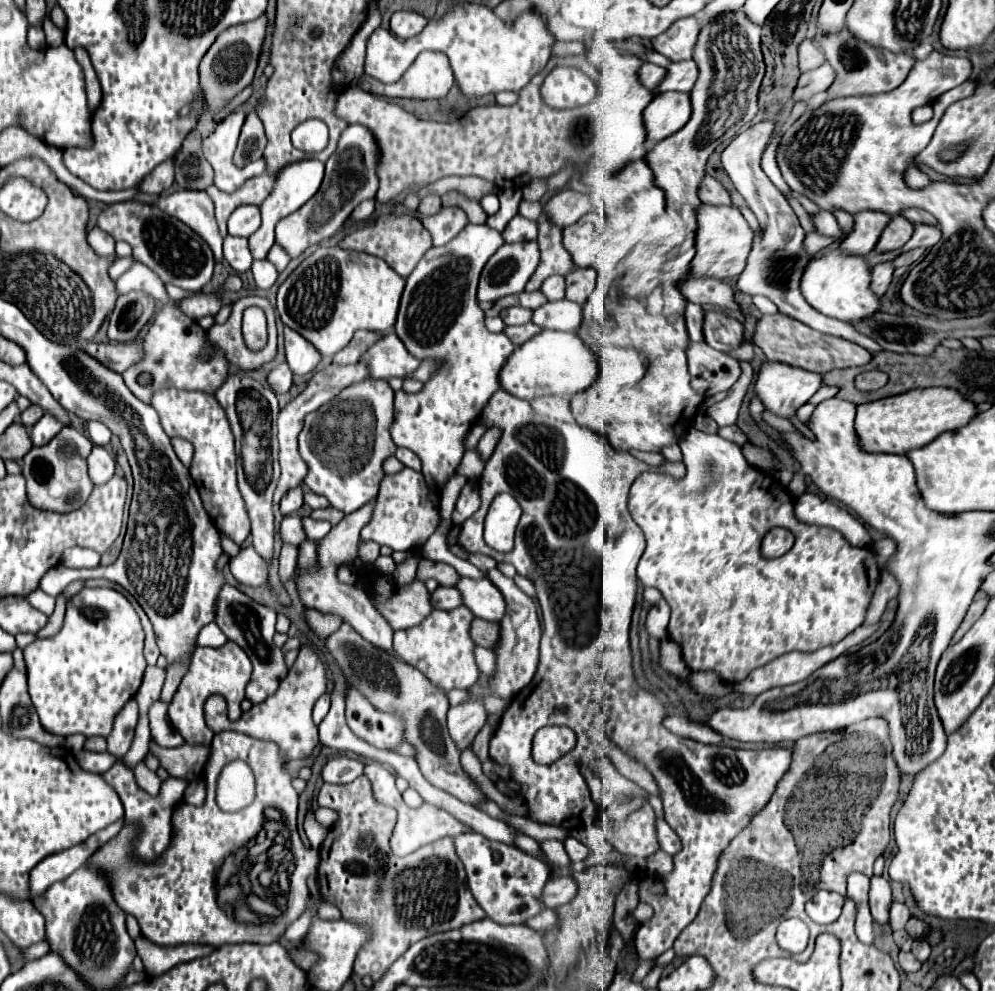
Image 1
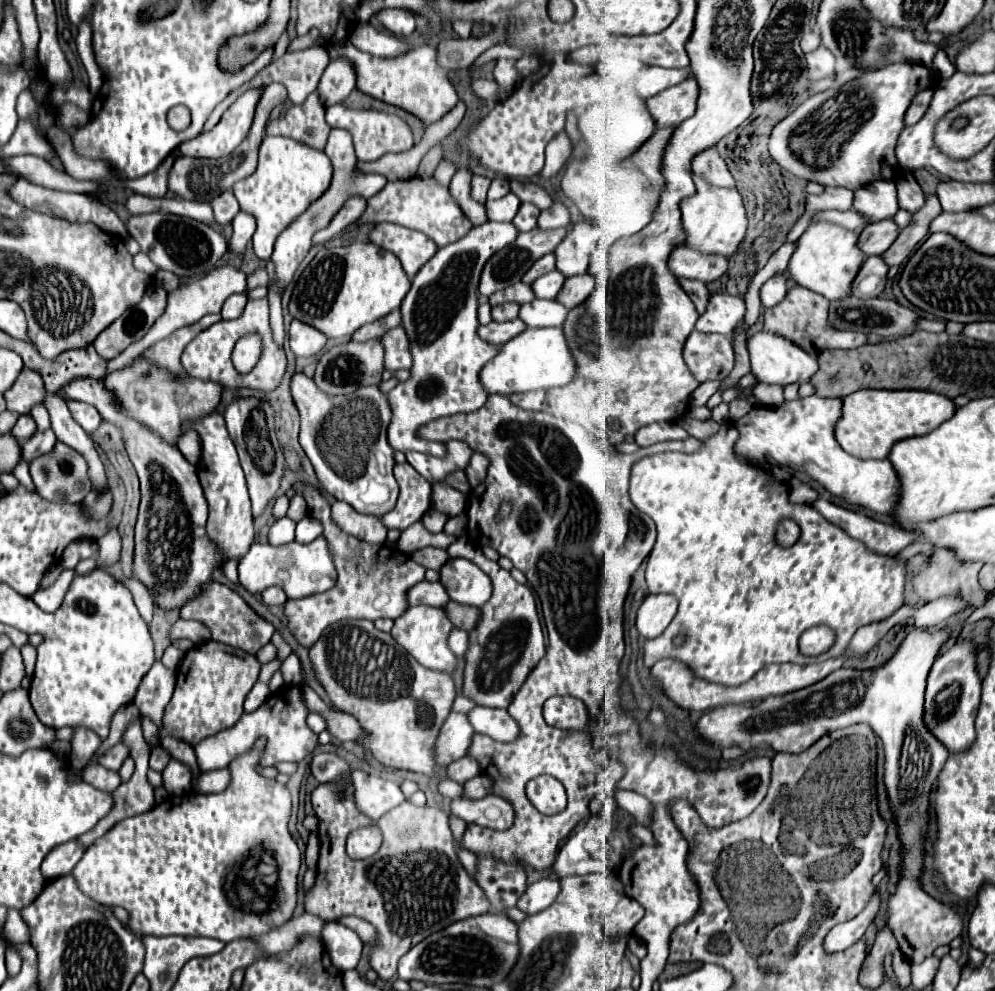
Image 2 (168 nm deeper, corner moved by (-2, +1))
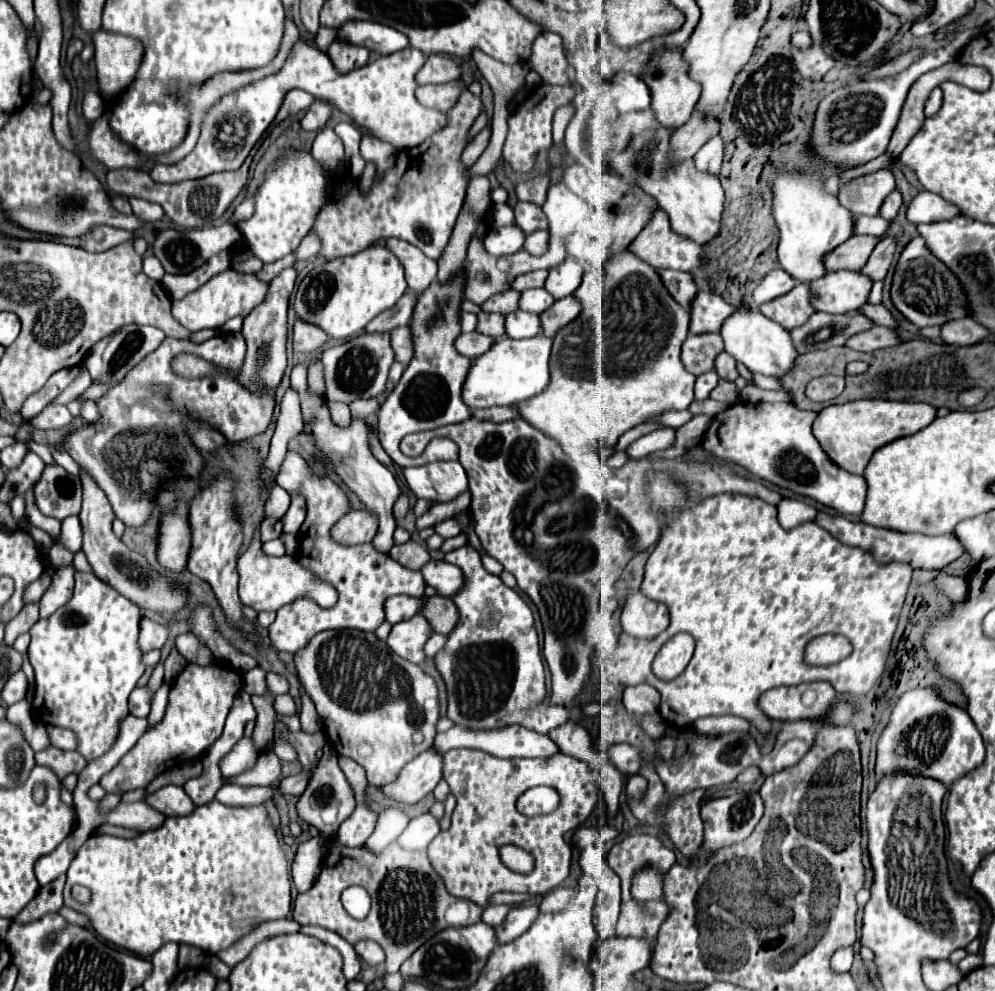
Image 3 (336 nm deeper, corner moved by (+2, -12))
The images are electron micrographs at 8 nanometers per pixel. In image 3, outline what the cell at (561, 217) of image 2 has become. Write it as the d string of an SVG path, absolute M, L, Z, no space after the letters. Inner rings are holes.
M535 231L531 235L527 235L525 239L525 249L533 255L543 255L547 251L547 241L549 241L549 231Z

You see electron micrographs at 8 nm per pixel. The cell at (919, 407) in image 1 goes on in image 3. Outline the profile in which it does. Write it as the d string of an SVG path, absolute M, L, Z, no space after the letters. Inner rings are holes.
M859 399L843 405L829 405L823 411L819 411L813 423L813 435L821 443L823 451L831 457L831 461L835 461L849 473L863 475L865 467L869 465L877 449L895 439L915 435L917 431L931 425L935 417L937 409L931 405L923 405L923 402Z

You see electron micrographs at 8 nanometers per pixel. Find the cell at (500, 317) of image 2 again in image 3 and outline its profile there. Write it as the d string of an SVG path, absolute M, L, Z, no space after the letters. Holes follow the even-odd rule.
M479 313L479 323L477 323L477 331L489 337L503 337L505 335L505 317L499 313Z

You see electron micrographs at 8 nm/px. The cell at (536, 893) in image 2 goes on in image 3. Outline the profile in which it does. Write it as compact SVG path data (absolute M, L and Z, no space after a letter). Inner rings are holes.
M527 903L527 905L517 905L511 907L507 919L503 925L499 925L497 931L497 941L499 943L509 943L523 935L535 921L535 915L539 915L539 905L537 903Z

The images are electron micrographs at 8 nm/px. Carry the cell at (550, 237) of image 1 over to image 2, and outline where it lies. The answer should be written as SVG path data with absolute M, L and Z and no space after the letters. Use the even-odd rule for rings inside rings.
M547 254L547 256L539 258L539 260L527 270L527 274L523 276L523 282L525 282L525 284L533 284L539 276L543 276L543 274L547 274L547 272L551 272L551 270L555 270L555 256L553 256L553 254Z

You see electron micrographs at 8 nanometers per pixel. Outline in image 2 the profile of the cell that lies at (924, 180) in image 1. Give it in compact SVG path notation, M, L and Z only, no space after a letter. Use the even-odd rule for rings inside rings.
M935 194L927 196L927 202L923 208L919 208L911 222L899 230L899 236L895 238L895 242L891 244L891 248L887 248L881 258L889 264L889 266L899 266L903 264L915 250L917 246L927 238L929 234L929 222L941 212L939 200Z

